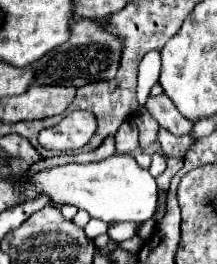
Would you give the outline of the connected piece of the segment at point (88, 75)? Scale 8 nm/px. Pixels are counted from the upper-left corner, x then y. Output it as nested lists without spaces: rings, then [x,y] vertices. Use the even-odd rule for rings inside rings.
[[[88,18],[72,20],[72,36],[68,38],[68,42],[44,54],[44,58],[32,64],[34,82],[80,88],[80,86],[86,86],[98,80],[110,80],[116,76],[116,70],[120,64],[120,50],[122,50],[122,40],[108,34],[102,28],[102,20],[88,20]]]

